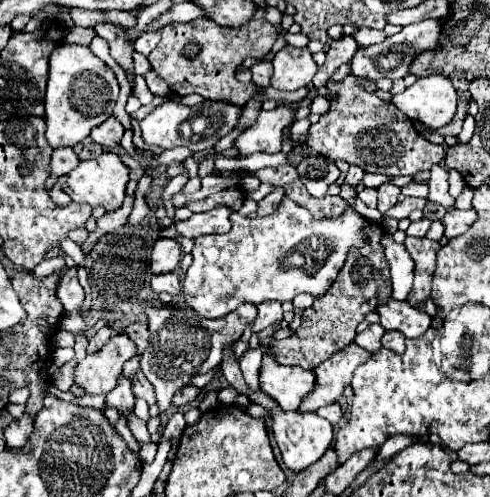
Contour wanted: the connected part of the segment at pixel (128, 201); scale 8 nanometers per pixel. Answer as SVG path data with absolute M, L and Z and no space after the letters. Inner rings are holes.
M127 195L125 201L123 201L123 205L121 205L117 211L109 211L109 213L103 215L101 219L97 219L97 229L95 229L95 231L89 235L89 239L83 243L83 251L85 251L85 253L91 251L93 243L97 241L97 237L101 237L101 235L105 235L105 233L111 233L113 229L125 225L125 221L127 221L127 217L129 217L129 213L131 213L131 207L133 207L133 199L135 199L133 195Z

